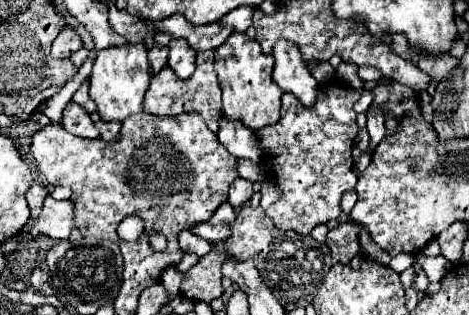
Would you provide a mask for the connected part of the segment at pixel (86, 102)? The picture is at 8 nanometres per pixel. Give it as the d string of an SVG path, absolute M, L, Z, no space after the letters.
M85 82L85 84L73 94L73 102L77 102L79 106L83 106L89 114L95 112L95 104L93 104L93 100L91 100L91 96L89 96L89 82Z

